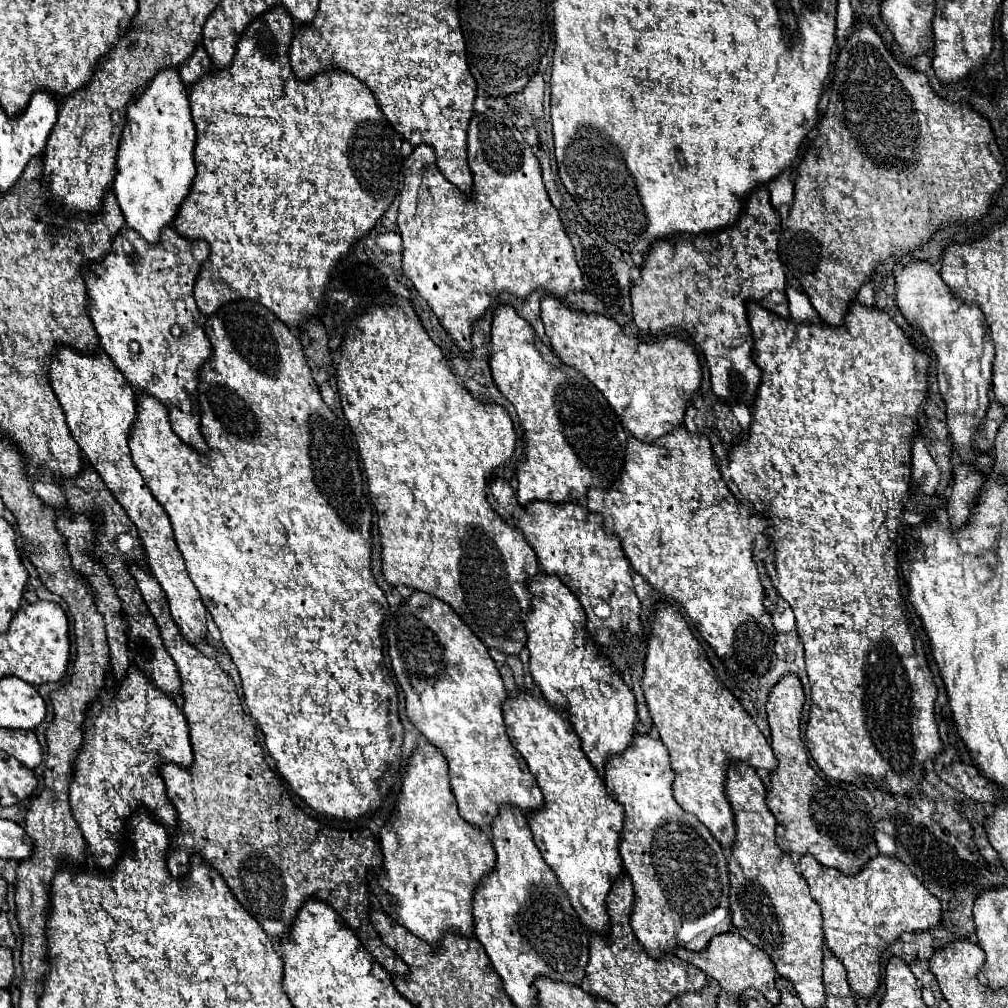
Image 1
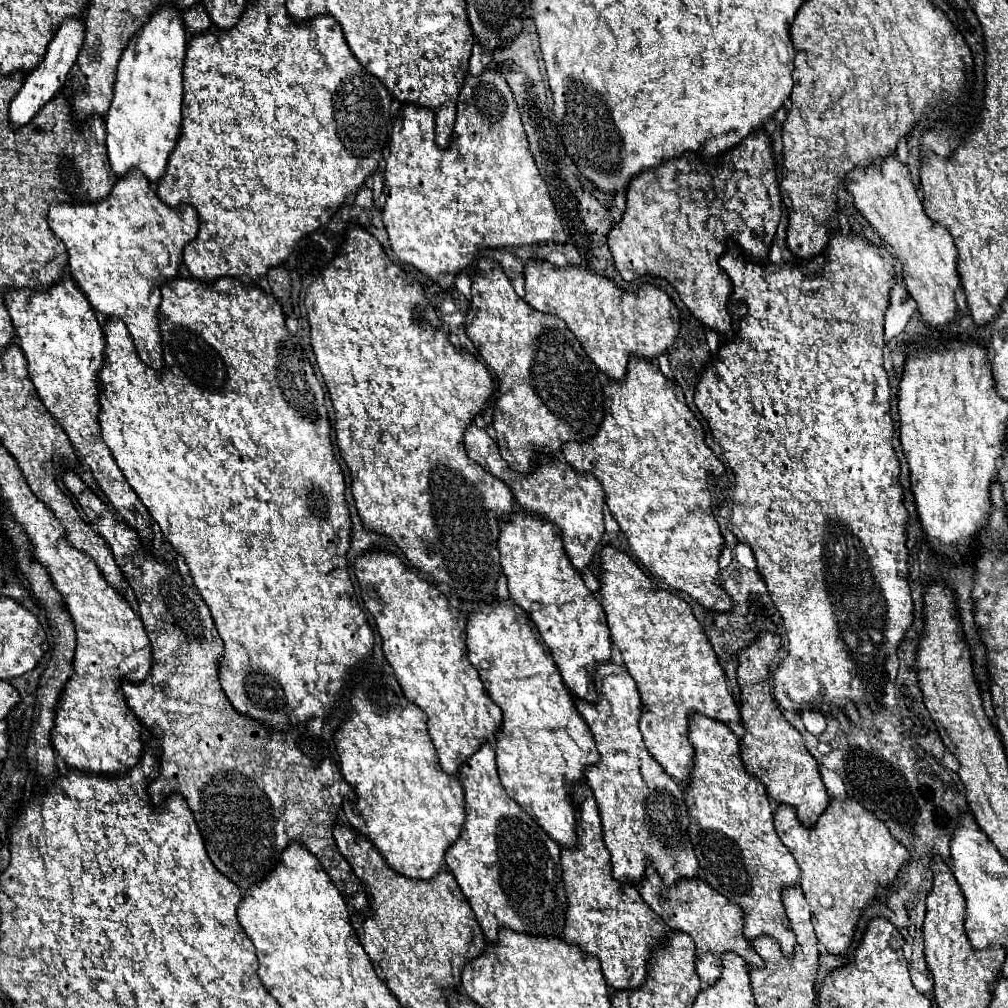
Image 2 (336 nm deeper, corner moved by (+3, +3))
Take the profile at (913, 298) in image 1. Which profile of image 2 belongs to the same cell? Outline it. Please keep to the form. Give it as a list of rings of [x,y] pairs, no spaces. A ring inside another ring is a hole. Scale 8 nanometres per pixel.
[[[891,154],[873,162],[869,168],[855,168],[847,176],[847,190],[853,194],[859,212],[877,230],[881,242],[901,262],[903,282],[911,298],[917,302],[923,322],[931,328],[943,330],[957,312],[955,290],[961,286],[957,274],[957,248],[951,234],[927,216],[907,166],[899,162],[897,154]]]

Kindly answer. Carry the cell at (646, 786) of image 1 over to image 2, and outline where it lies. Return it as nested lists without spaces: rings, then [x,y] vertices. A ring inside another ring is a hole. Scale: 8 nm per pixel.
[[[615,662],[595,666],[593,678],[599,694],[597,702],[589,704],[583,698],[573,698],[573,702],[581,718],[589,724],[599,750],[599,762],[595,766],[587,766],[585,780],[599,806],[603,840],[611,854],[615,880],[639,884],[645,876],[647,858],[651,858],[667,886],[679,876],[695,876],[699,864],[693,846],[687,840],[689,816],[683,802],[683,788],[645,748],[639,730],[641,698],[635,680],[625,666]]]

